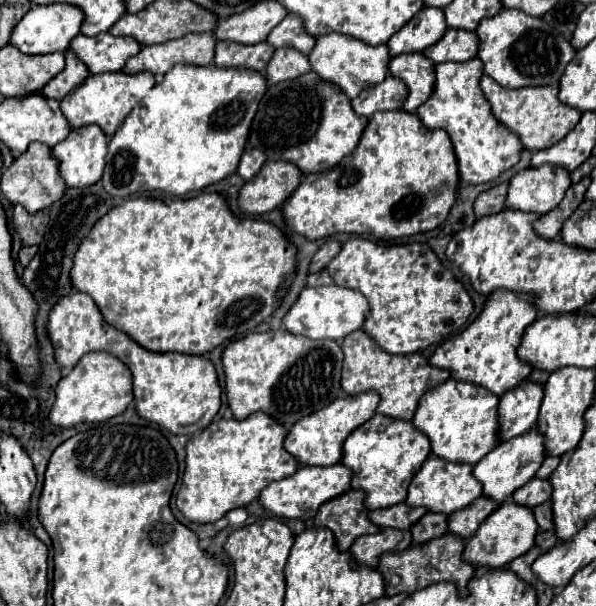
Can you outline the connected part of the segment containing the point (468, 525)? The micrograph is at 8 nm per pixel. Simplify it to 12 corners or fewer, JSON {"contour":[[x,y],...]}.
{"contour":[[478,497],[450,515],[448,531],[472,537],[498,505]]}

